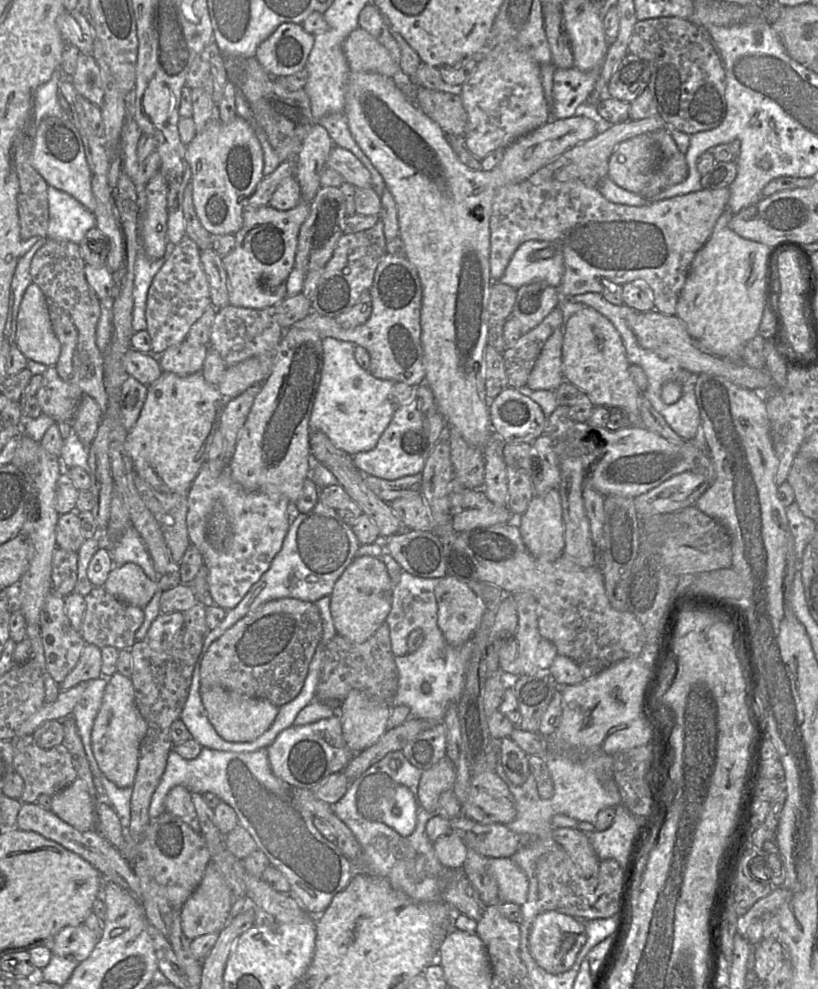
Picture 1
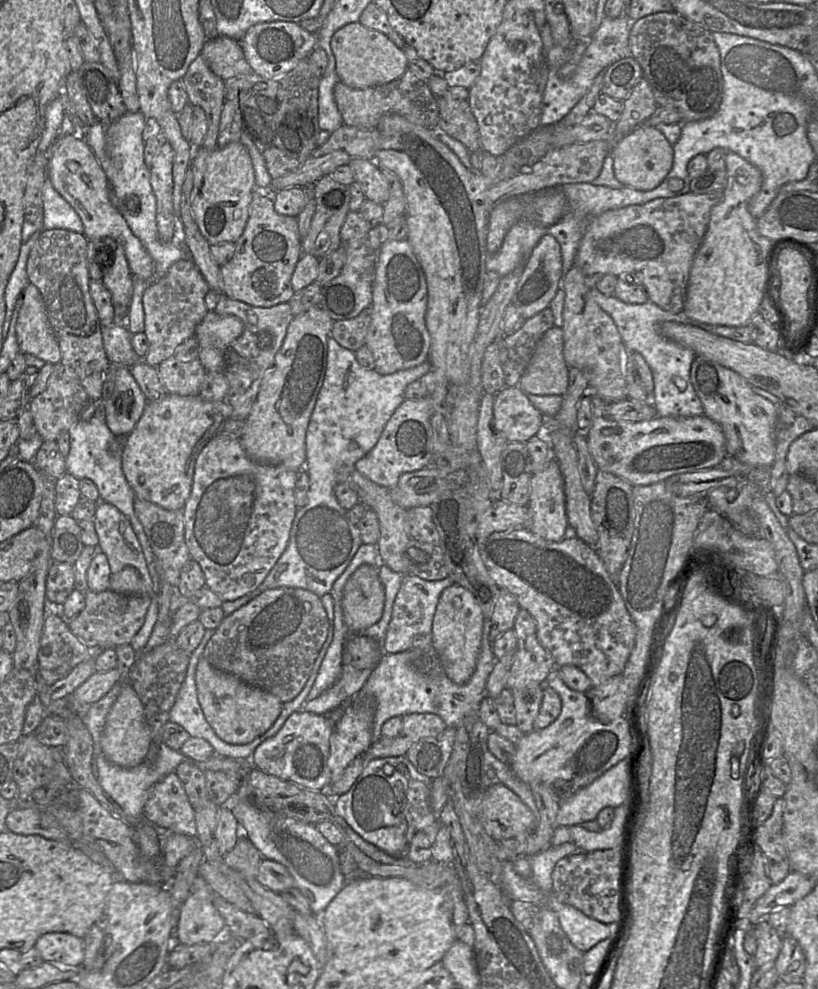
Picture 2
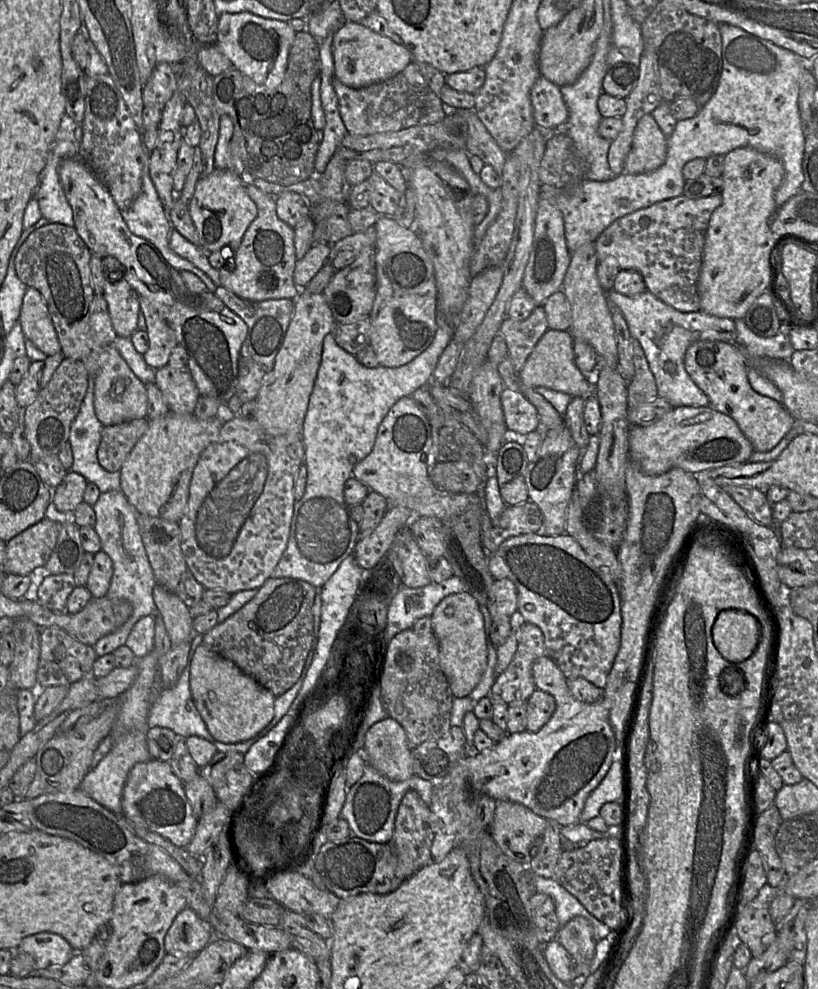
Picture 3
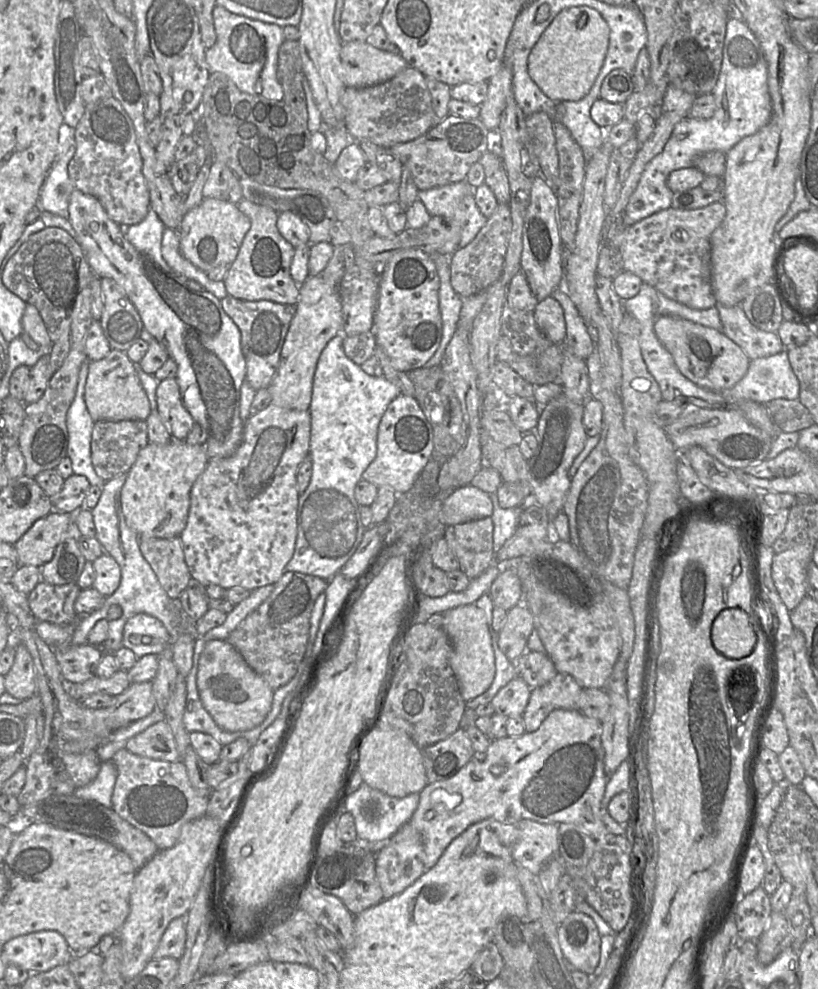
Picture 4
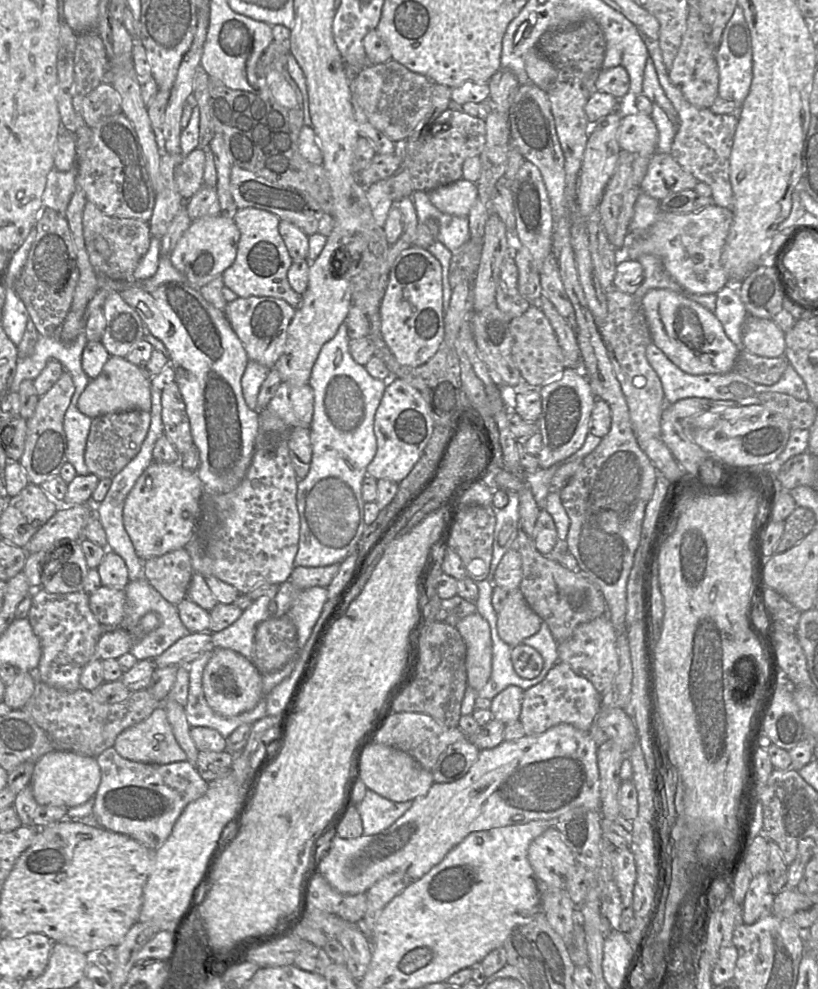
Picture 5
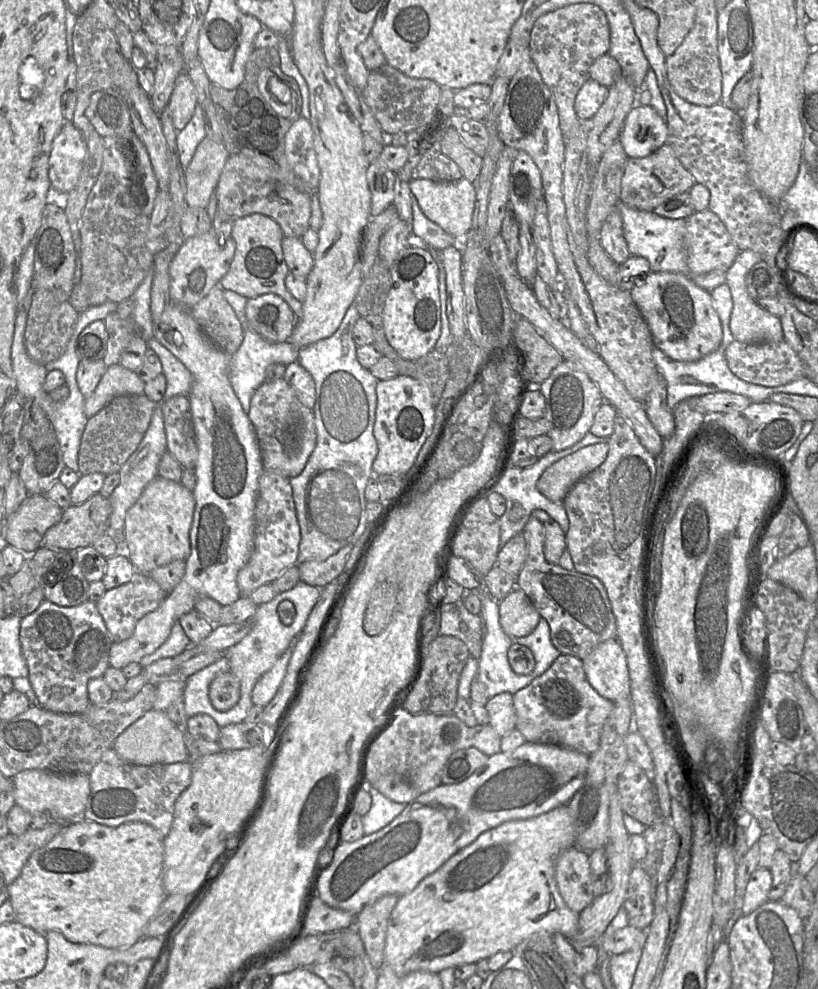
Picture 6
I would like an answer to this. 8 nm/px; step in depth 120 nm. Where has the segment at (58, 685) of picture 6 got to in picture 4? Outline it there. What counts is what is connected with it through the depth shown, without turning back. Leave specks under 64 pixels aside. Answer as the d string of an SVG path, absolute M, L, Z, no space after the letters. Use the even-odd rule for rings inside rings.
M40 581L27 595L29 607L38 621L45 621L57 625L66 625L74 622L78 615L74 610L74 604L81 589L77 584L52 585Z

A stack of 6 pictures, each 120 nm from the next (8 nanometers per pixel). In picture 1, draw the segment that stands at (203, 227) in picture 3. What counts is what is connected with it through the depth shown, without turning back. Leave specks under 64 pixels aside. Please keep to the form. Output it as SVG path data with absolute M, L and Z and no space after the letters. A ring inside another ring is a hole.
M242 117L230 123L211 118L187 145L186 159L191 172L193 204L202 226L211 235L236 234L243 225L248 199L263 179L263 151L251 127Z

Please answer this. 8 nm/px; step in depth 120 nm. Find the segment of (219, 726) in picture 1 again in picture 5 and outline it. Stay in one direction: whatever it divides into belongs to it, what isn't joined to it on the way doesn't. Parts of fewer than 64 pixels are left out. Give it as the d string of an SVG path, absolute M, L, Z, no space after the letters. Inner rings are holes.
M214 648L202 675L204 695L209 707L218 715L231 718L251 711L262 698L262 675L251 661L224 648Z

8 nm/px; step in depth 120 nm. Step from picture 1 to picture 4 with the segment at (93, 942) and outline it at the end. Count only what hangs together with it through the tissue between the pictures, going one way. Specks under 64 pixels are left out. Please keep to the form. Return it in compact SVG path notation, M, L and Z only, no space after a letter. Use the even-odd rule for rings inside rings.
M39 931L17 936L2 947L7 964L15 964L29 973L46 972L68 964L72 958L65 938L55 931Z

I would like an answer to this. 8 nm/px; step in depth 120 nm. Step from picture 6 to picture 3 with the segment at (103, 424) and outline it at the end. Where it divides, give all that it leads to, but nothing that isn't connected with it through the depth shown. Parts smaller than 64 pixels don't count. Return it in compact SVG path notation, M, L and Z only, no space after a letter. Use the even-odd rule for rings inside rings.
M137 419L101 430L101 441L97 450L97 460L107 472L120 471L132 448L148 427L148 420Z

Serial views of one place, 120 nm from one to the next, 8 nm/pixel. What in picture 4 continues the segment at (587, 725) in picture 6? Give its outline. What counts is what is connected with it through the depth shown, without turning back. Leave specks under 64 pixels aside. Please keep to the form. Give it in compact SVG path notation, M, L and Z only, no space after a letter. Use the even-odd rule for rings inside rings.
M558 673L547 684L531 690L522 714L525 732L537 730L556 709L579 710L582 687L567 674Z

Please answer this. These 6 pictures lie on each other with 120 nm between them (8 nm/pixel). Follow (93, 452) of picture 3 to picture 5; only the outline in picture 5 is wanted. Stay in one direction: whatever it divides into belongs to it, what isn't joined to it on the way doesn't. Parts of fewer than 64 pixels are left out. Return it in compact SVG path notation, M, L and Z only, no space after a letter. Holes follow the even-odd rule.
M76 393L65 412L63 428L67 441L67 461L75 468L80 476L90 474L85 461L84 452L92 419L81 413L77 402L82 393Z

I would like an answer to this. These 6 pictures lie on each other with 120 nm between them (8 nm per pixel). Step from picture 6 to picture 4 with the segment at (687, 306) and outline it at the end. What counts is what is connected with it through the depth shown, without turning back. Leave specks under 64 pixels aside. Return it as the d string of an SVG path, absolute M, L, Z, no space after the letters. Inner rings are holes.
M660 316L655 321L654 331L661 344L672 355L680 373L702 388L715 392L730 389L748 370L750 359L721 330L674 316Z

